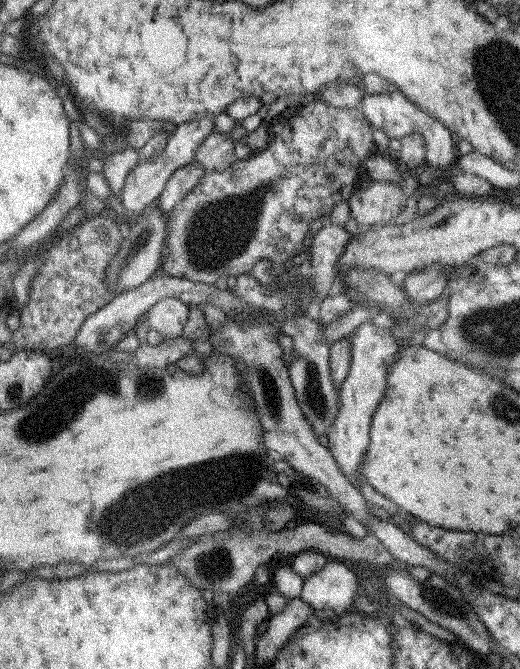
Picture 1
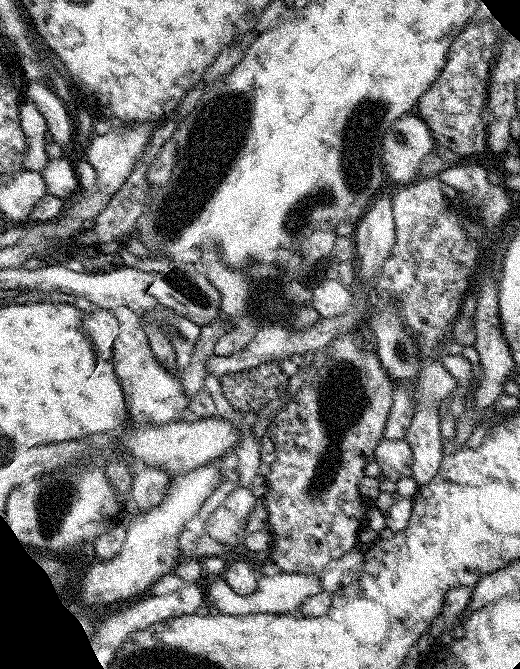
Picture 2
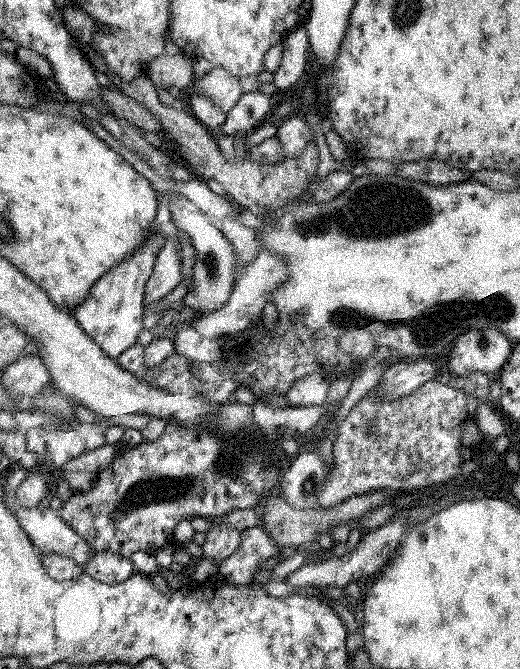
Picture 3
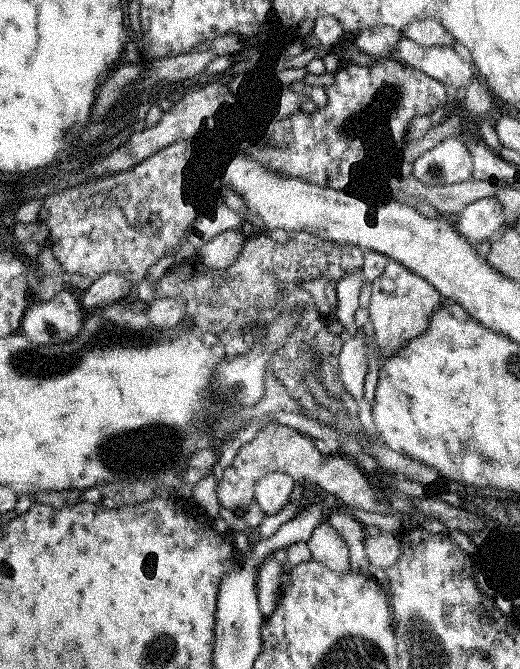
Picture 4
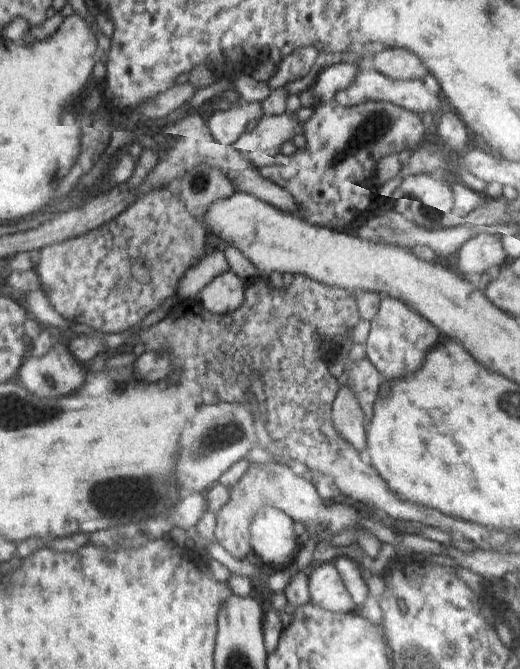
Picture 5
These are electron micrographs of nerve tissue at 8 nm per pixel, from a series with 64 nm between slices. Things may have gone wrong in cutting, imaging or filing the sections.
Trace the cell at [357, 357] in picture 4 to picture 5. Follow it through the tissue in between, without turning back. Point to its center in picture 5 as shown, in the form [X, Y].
[351, 425]

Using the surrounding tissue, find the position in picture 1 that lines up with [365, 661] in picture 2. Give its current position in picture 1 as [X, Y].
[367, 8]

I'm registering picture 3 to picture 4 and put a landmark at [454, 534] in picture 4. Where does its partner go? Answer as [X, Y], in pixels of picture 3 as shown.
[100, 79]

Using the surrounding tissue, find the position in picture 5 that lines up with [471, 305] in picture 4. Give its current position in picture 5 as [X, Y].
[468, 342]

